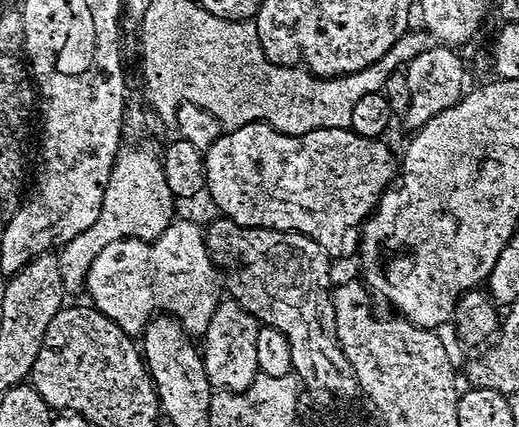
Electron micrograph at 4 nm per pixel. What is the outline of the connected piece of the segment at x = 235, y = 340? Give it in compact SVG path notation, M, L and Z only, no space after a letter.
M232 302L222 303L215 314L211 314L211 322L203 337L203 359L207 378L214 389L242 392L251 386L251 382L259 375L255 362L255 341L259 339L261 327L251 313Z

